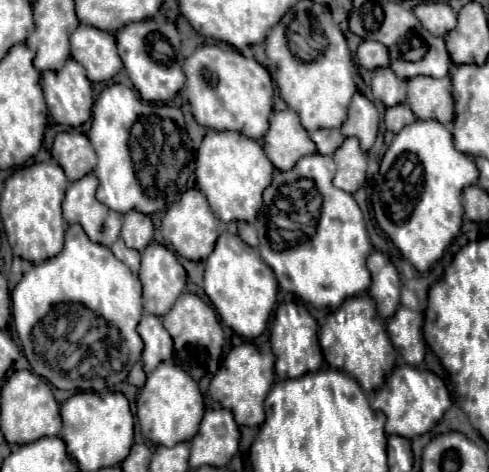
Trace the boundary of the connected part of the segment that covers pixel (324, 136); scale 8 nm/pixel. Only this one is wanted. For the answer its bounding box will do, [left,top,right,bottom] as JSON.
[310,128,344,156]

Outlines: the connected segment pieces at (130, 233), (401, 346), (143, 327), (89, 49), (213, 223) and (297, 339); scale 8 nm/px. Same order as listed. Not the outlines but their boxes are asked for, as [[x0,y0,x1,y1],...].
[[122,212,154,250],[386,306,426,366],[138,314,172,374],[70,24,122,82],[162,188,220,260],[270,304,322,380]]

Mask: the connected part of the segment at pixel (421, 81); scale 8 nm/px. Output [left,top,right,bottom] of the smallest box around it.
[406,78,454,124]

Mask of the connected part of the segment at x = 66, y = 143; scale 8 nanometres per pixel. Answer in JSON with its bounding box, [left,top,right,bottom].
[52,132,96,182]

